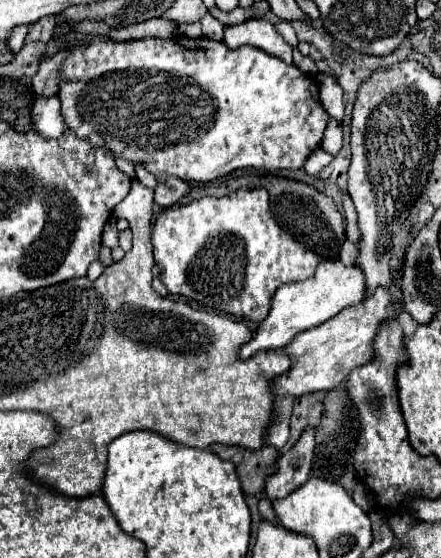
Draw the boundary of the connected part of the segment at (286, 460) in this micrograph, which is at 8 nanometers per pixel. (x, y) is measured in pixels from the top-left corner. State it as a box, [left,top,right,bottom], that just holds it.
[265,428,315,502]

